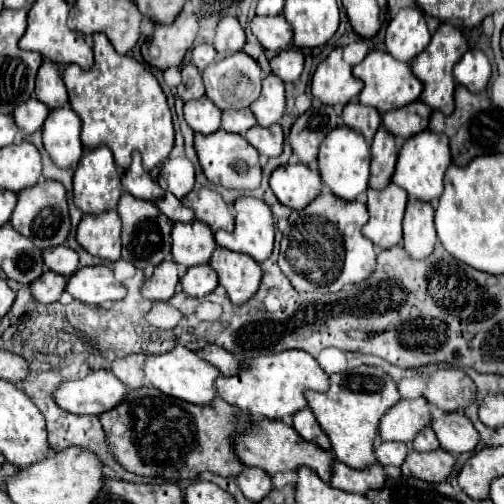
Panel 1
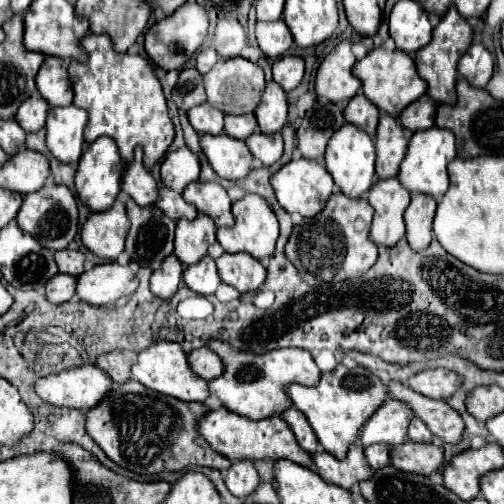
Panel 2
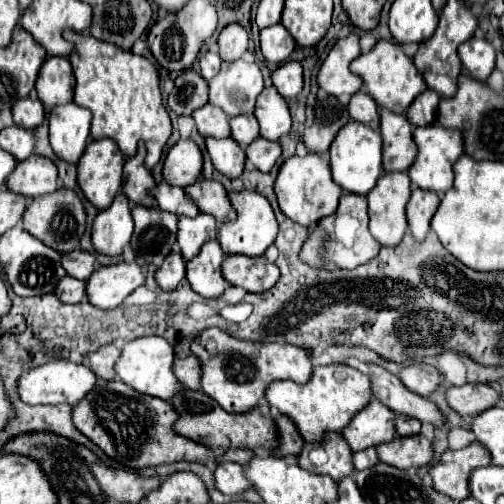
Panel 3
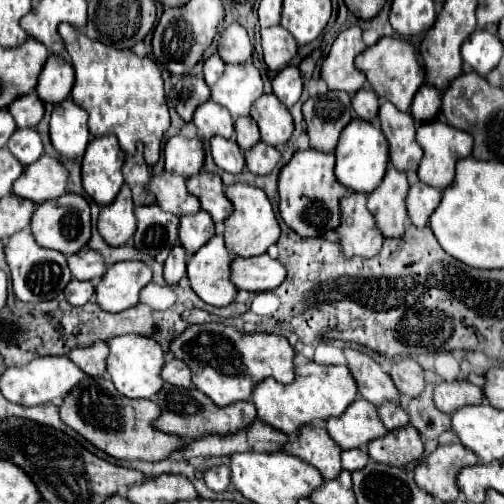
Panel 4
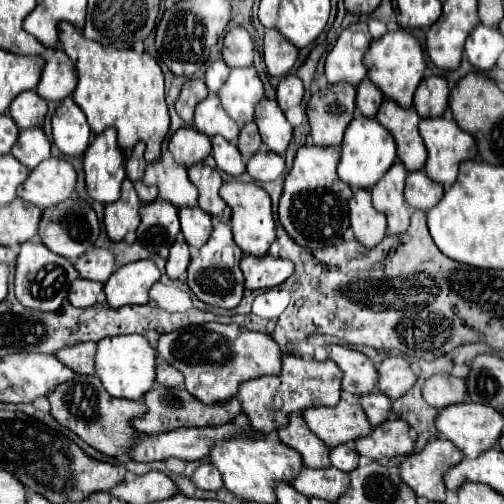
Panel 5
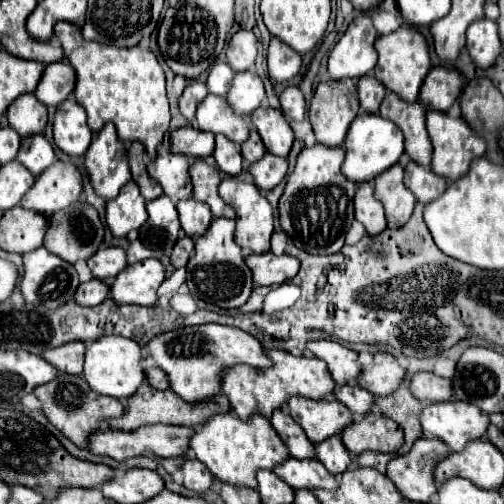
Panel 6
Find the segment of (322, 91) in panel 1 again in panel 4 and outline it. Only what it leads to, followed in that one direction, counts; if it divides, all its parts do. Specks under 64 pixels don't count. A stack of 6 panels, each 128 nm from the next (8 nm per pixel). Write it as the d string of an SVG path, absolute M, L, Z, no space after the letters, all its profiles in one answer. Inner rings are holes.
M358 26L346 28L338 34L322 64L322 80L330 90L356 94L360 88L364 88L366 78L354 66L354 58L362 50L366 50L366 44L362 42L362 30Z

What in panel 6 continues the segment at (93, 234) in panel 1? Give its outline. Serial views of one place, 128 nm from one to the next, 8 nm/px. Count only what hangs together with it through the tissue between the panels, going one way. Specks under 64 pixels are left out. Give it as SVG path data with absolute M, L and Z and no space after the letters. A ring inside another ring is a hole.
M128 182L120 194L114 200L108 200L106 204L106 224L112 232L112 236L126 236L130 230L140 228L148 214L146 214L146 200L142 198L140 190L136 188L136 182Z

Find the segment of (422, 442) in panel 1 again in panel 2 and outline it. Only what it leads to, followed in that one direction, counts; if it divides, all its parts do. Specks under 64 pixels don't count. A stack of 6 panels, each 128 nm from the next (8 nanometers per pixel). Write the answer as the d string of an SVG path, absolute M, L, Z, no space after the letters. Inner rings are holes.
M414 418L408 428L408 438L412 442L432 442L432 432L426 428L426 424L422 420Z

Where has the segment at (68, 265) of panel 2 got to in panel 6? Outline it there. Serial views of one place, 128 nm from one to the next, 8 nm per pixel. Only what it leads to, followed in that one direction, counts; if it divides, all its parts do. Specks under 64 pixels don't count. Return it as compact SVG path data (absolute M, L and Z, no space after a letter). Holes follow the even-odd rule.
M100 248L92 258L88 258L88 268L94 278L112 282L120 270L126 268L126 254L122 248Z

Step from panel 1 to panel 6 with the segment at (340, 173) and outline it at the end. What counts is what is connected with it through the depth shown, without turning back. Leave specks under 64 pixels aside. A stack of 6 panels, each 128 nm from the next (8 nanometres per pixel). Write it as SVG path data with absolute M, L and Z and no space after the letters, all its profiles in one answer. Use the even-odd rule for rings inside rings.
M362 110L350 124L350 130L344 140L344 150L346 160L342 164L342 174L356 184L372 182L380 172L388 170L398 162L398 158L404 152L404 136L390 120L384 120L378 114L368 114Z

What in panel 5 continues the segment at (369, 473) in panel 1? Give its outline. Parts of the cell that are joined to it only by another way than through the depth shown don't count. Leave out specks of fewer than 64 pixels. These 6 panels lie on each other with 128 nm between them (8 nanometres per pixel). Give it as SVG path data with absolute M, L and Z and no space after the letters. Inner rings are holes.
M300 412L292 414L290 424L286 428L278 430L278 438L286 446L300 452L304 458L304 464L308 468L316 470L316 468L328 468L330 466L330 458L328 458L330 448L324 442L320 442L320 438L308 428L308 424L304 422Z

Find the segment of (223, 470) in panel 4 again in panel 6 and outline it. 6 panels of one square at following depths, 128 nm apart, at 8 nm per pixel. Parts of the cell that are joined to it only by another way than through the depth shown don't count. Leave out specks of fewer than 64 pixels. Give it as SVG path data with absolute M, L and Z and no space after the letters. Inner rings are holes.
M188 460L182 466L182 474L184 474L184 486L194 492L206 492L214 482L214 474L200 460Z

